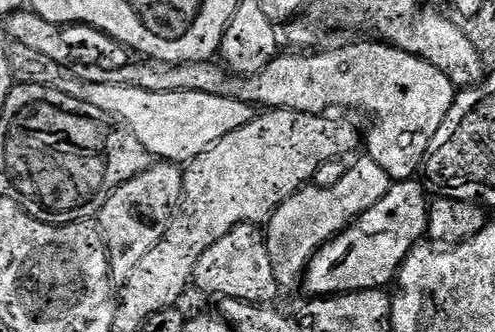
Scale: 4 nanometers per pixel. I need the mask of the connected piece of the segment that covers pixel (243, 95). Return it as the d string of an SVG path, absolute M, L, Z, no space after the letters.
M382 41L374 42L347 43L344 47L335 47L332 51L319 51L316 55L309 55L313 53L299 53L303 55L279 53L269 61L269 65L265 65L263 71L250 77L227 79L228 72L215 61L174 65L139 61L143 63L131 63L127 68L123 67L121 79L128 87L140 87L150 91L200 91L210 95L229 95L232 99L239 99L243 103L252 105L258 104L257 102L264 103L262 105L264 108L280 111L300 111L314 115L326 112L328 109L364 111L365 114L371 115L372 121L375 122L368 131L367 128L365 131L366 154L387 171L392 181L407 181L414 176L411 174L414 173L415 166L418 163L420 166L424 162L437 129L441 129L441 121L445 121L449 113L453 98L453 84L449 77L445 77L445 73L441 73L424 59L398 51L396 47Z

